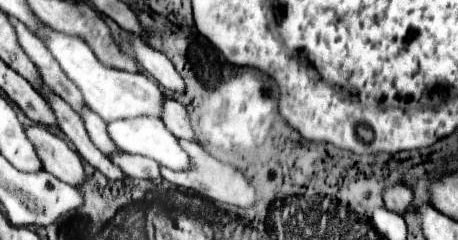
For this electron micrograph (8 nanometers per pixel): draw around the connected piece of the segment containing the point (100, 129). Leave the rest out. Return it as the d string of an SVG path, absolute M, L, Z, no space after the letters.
M84 109L84 113L80 113L80 115L82 115L82 119L84 119L84 125L86 125L86 131L88 131L92 143L94 143L104 155L108 155L108 153L122 153L122 151L114 145L114 141L108 137L106 121L104 121L100 115L96 115L96 113L90 111L90 109Z

